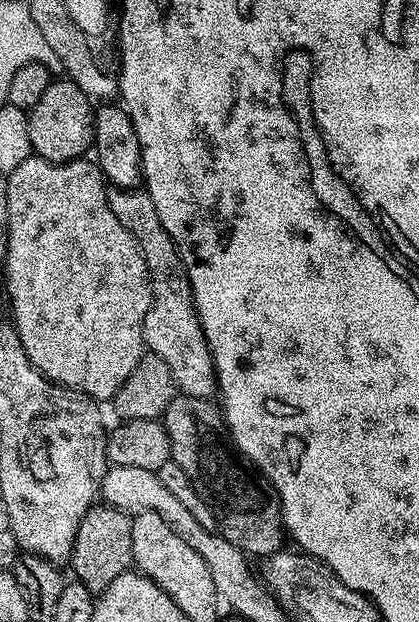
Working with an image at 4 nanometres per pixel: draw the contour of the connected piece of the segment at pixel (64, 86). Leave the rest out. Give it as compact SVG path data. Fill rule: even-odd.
M55 79L45 95L29 111L29 139L34 156L53 163L77 161L92 148L95 140L95 109L92 98L70 79Z

